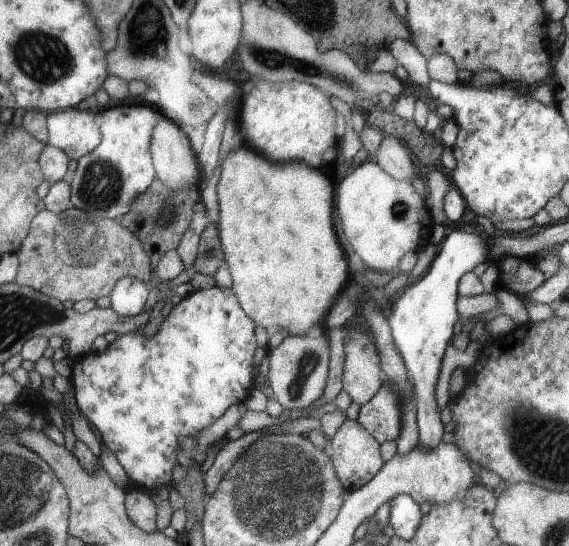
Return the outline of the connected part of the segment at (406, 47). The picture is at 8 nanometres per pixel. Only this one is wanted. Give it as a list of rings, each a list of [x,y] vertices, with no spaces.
[[[394,40],[389,50],[395,60],[406,68],[409,82],[415,82],[419,86],[428,86],[431,78],[428,73],[427,59],[411,41]]]

